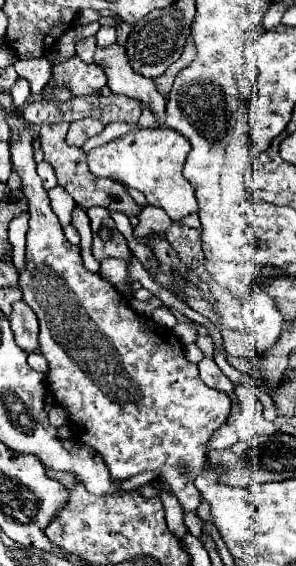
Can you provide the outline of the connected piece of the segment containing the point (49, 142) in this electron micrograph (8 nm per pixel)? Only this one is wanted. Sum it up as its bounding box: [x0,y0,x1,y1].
[40,122,142,216]

